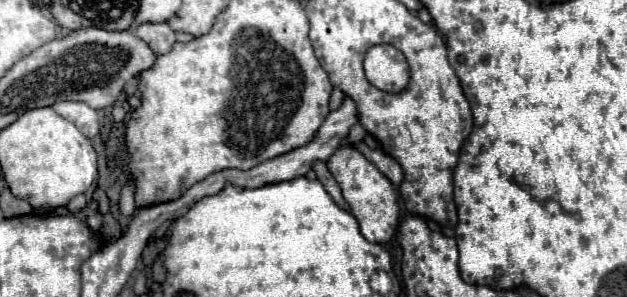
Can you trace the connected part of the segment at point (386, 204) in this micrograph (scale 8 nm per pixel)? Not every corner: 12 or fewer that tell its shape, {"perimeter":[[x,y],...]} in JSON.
{"perimeter":[[355,146],[327,160],[369,242],[399,224],[397,190]]}

